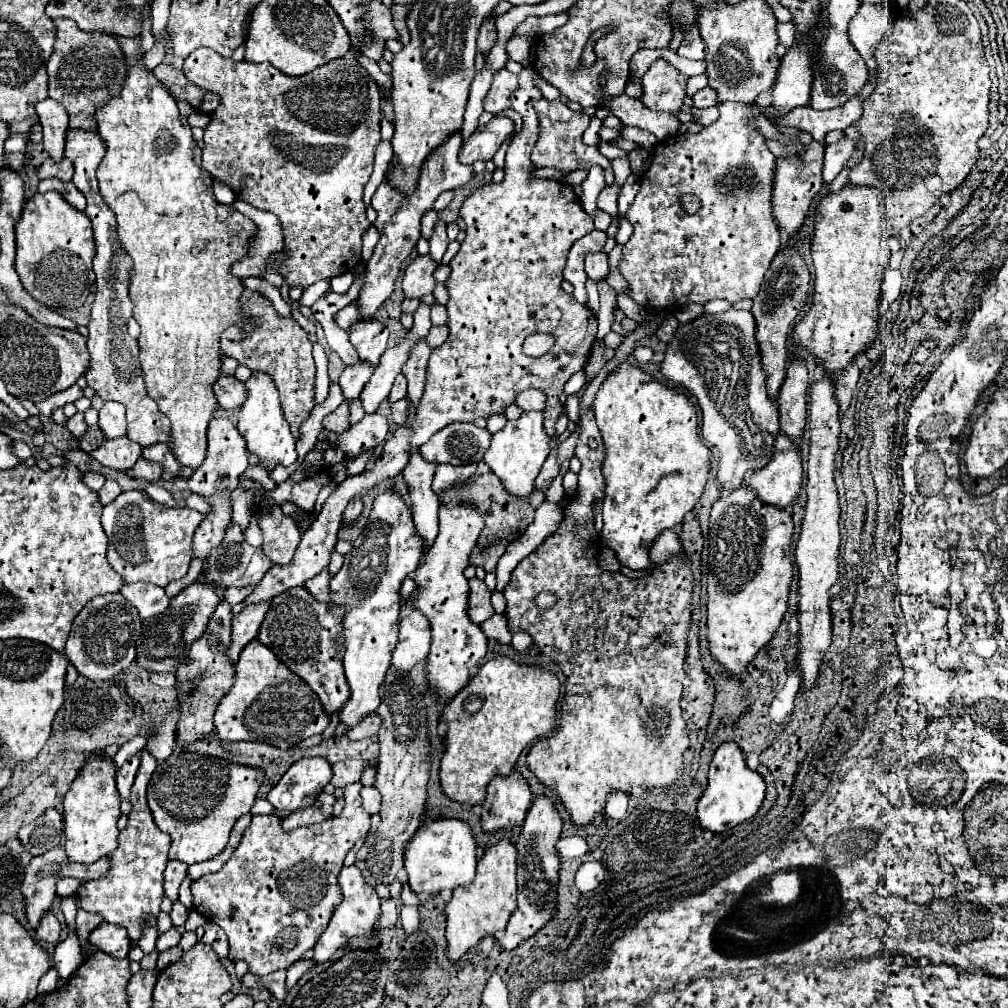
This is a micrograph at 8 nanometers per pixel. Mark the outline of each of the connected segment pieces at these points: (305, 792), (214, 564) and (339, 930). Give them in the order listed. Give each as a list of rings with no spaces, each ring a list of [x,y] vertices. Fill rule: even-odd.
[[[302,758],[294,762],[288,772],[282,776],[282,780],[268,792],[268,802],[276,810],[294,812],[298,808],[308,806],[314,796],[322,792],[322,788],[332,778],[332,764],[322,758]]]
[[[232,522],[230,528],[226,528],[226,536],[222,540],[222,544],[218,544],[218,548],[214,552],[210,552],[210,560],[208,560],[208,568],[206,572],[200,576],[200,580],[210,580],[210,584],[222,584],[222,590],[232,588],[232,586],[252,586],[258,584],[258,580],[262,580],[262,576],[270,570],[272,562],[260,554],[258,548],[252,548],[244,536],[242,536],[242,528]]]
[[[352,864],[352,866],[344,866],[340,876],[338,876],[338,884],[342,888],[342,894],[344,894],[344,900],[338,904],[338,908],[334,910],[334,916],[328,924],[328,928],[322,932],[322,936],[318,938],[316,946],[314,946],[314,960],[316,962],[326,962],[330,960],[330,956],[346,944],[348,936],[362,936],[362,934],[368,934],[376,922],[378,922],[378,914],[380,914],[380,898],[376,894],[374,888],[370,888],[370,884],[366,884],[362,880],[362,874],[358,872],[358,868]]]

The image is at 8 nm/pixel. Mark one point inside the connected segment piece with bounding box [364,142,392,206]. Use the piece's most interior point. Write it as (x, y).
(384, 151)

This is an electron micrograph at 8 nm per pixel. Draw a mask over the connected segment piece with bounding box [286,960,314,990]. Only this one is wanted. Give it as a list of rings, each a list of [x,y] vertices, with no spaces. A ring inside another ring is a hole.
[[[298,960],[298,962],[294,962],[290,968],[288,968],[288,978],[286,978],[286,988],[290,990],[296,982],[298,982],[298,978],[310,968],[314,964],[314,960]]]

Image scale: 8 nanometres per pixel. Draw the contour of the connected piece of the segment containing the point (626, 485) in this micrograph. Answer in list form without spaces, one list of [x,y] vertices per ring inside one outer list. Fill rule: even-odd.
[[[622,362],[616,370],[612,370],[600,386],[594,400],[594,414],[606,442],[606,460],[602,466],[606,478],[602,540],[616,552],[622,566],[632,570],[646,570],[650,566],[648,550],[656,536],[662,530],[680,524],[700,500],[704,484],[710,476],[712,452],[698,438],[696,408],[688,396],[664,386],[652,374],[646,374],[642,368],[628,362]]]

